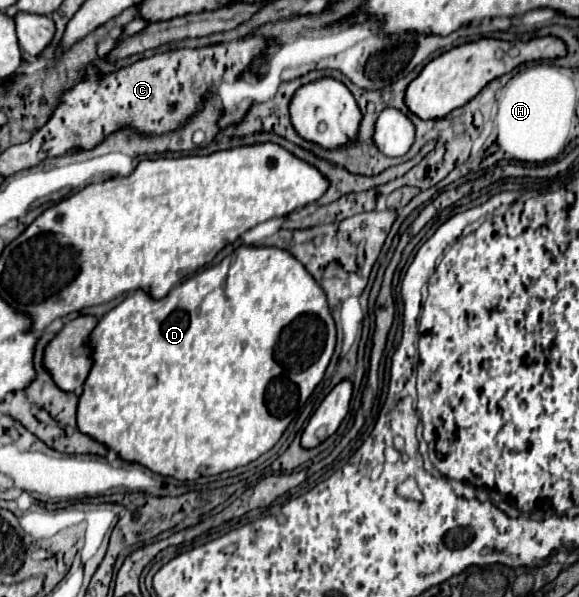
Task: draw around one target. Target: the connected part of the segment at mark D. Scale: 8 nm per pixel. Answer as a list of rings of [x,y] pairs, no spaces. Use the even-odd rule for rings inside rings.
[[[240,246],[220,264],[206,268],[176,288],[162,300],[150,298],[146,292],[136,290],[106,316],[102,316],[96,328],[90,332],[90,350],[92,350],[92,370],[84,382],[82,396],[78,400],[78,428],[82,434],[88,434],[92,440],[104,444],[106,448],[118,452],[126,462],[138,462],[148,470],[172,476],[176,480],[196,480],[200,476],[216,476],[224,470],[234,470],[246,466],[266,454],[282,436],[286,426],[298,414],[300,406],[308,400],[312,390],[324,376],[324,370],[332,358],[336,346],[336,328],[334,318],[328,310],[324,290],[316,286],[316,280],[282,248],[258,248],[258,246]]]

